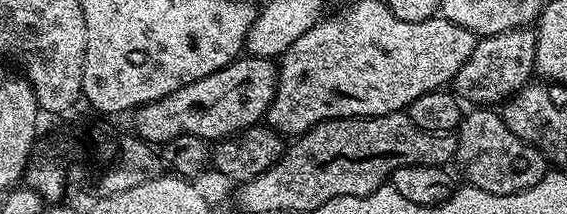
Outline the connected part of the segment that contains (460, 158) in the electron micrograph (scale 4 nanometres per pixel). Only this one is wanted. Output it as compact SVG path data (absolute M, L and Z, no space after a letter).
M475 107L464 116L455 139L454 164L463 168L462 180L493 195L513 195L533 187L549 171L549 162L540 149L526 145L505 127L502 116L491 107Z

